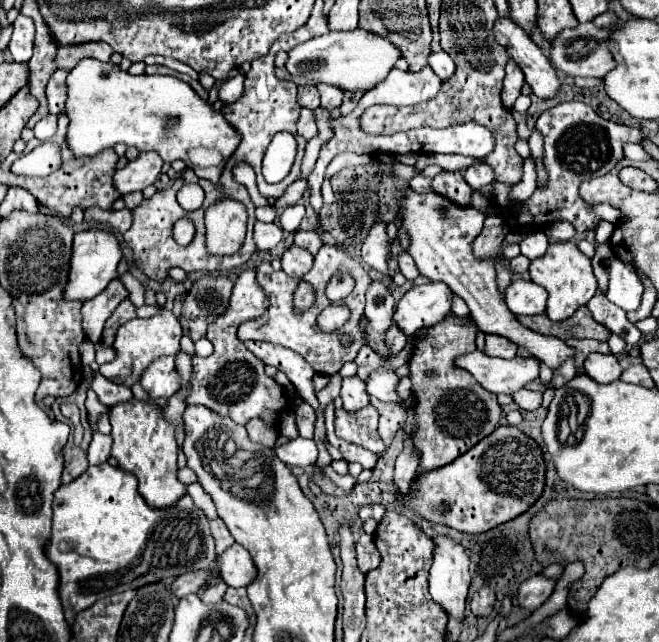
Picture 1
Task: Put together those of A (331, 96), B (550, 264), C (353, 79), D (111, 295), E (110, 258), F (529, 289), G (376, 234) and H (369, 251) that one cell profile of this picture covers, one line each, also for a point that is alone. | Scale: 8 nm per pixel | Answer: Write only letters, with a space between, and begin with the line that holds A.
A
B
C
D
E
F
G H

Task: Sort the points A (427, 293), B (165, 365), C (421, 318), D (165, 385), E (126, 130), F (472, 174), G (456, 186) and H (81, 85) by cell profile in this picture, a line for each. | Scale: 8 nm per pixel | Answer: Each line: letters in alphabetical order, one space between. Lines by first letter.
A C
B D
E H
F
G

